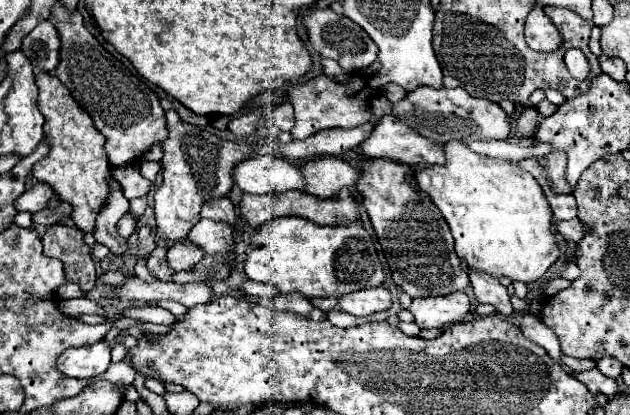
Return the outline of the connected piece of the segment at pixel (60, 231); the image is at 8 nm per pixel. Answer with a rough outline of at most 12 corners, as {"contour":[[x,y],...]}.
{"contour":[[78,229],[44,233],[46,257],[66,265],[84,293],[96,287],[94,261]]}

